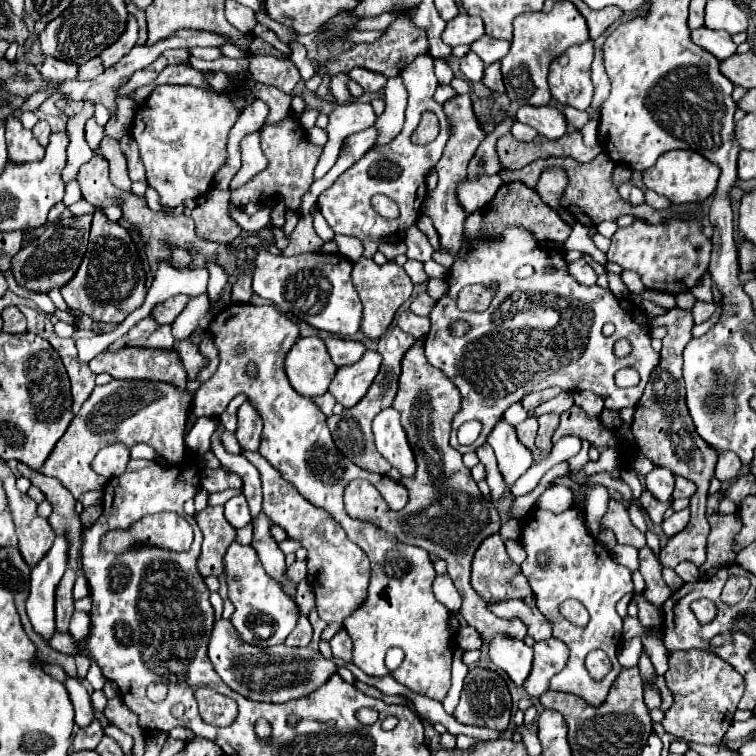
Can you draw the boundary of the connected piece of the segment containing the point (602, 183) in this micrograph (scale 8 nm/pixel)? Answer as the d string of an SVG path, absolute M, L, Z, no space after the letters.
M599 154L597 158L593 158L591 162L587 164L579 164L577 160L573 158L545 158L545 160L535 160L531 164L527 164L525 168L521 170L507 170L503 168L499 172L499 176L505 180L505 182L511 182L511 180L519 180L519 182L525 182L527 186L535 188L537 186L537 180L539 180L539 174L543 174L543 170L551 168L551 166L563 166L563 170L567 170L567 176L569 176L569 182L567 182L567 190L563 192L563 198L559 198L559 204L561 208L565 208L571 216L575 216L581 224L585 226L597 226L601 224L603 220L617 220L619 216L623 214L633 214L635 218L643 218L651 224L659 224L667 218L677 218L681 214L687 214L687 216L693 216L701 204L673 204L669 206L667 210L655 210L647 204L641 204L641 206L631 206L627 202L623 202L623 198L619 198L619 192L613 188L611 184L611 170L613 170L613 162L607 158L607 154Z

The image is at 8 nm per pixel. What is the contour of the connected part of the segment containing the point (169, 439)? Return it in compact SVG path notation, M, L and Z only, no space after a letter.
M113 380L105 386L95 386L89 400L83 404L79 414L71 420L71 426L67 428L67 434L63 434L63 438L59 438L59 442L55 444L55 450L47 456L47 462L43 462L43 466L37 472L45 474L45 476L51 476L51 478L57 478L75 498L79 498L83 492L103 490L103 486L107 484L107 480L103 476L99 476L91 470L91 462L101 448L105 448L109 444L115 444L115 442L121 442L129 448L133 444L139 444L139 442L149 444L151 448L155 448L165 458L167 464L179 466L183 462L183 456L185 456L183 430L185 430L185 420L187 420L189 410L191 410L191 400L193 400L193 394L179 392L175 386L165 384L165 382Z

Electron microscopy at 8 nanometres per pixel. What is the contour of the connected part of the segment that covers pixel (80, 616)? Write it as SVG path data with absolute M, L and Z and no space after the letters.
M75 612L69 624L69 634L81 642L83 638L87 638L87 630L91 630L91 616L87 612Z

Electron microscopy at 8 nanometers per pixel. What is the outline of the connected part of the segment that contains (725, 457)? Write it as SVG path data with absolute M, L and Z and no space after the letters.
M731 450L727 452L721 452L719 454L719 460L717 460L717 470L715 470L715 476L725 482L725 480L731 480L737 476L741 468L741 460L737 458L737 454L733 454Z

